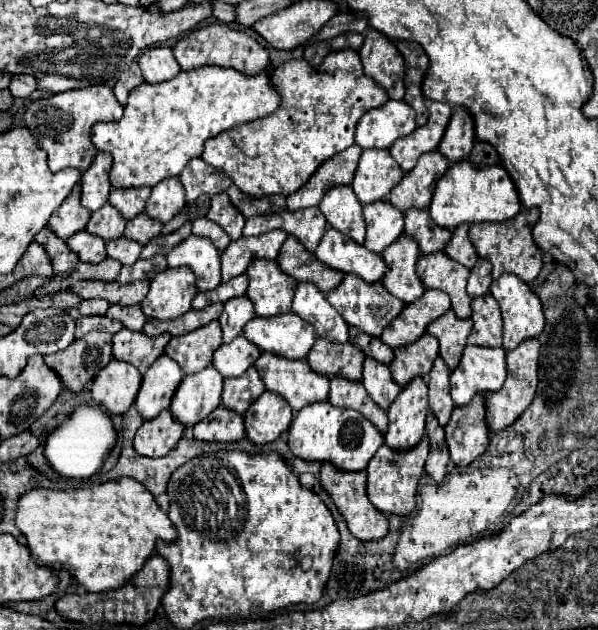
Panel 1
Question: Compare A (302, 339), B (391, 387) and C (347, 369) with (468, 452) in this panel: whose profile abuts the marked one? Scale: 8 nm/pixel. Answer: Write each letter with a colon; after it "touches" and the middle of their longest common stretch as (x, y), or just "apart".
A: apart
B: apart
C: apart

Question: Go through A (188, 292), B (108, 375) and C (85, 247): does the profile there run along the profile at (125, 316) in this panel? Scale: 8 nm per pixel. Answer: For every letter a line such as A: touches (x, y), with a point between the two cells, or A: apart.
A: touches (143, 311)
B: apart
C: apart

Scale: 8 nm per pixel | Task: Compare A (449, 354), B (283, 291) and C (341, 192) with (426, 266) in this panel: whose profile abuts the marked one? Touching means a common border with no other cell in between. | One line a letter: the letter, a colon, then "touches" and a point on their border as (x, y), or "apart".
A: touches (458, 315)
B: apart
C: apart

